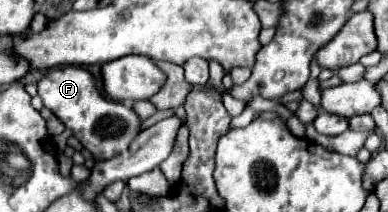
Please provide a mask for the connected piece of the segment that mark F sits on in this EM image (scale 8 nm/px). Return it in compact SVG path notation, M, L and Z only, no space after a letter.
M68 65L60 69L50 69L36 83L36 87L38 95L44 101L44 107L48 107L66 125L66 129L72 129L74 137L92 155L96 155L96 159L110 159L114 155L124 153L132 139L138 135L138 115L128 105L112 101L104 93L100 93L96 79L82 67Z

